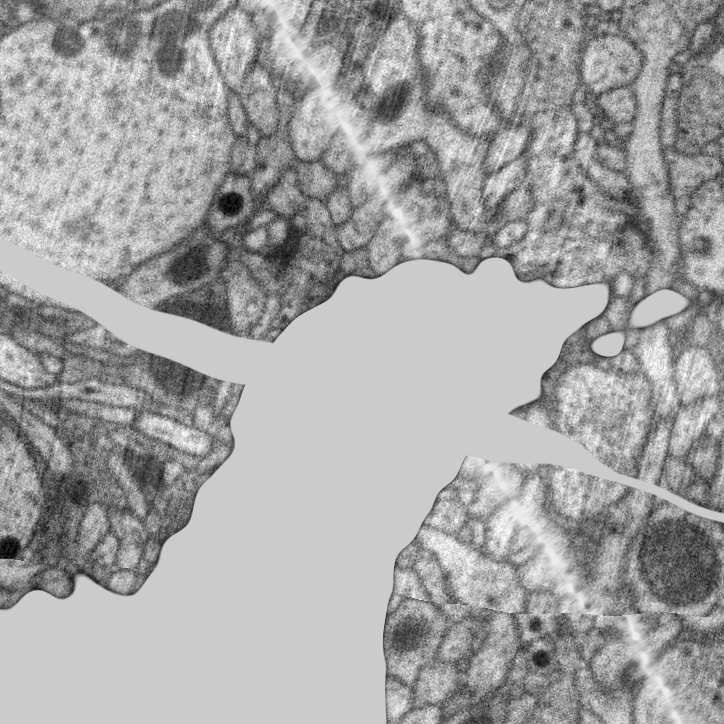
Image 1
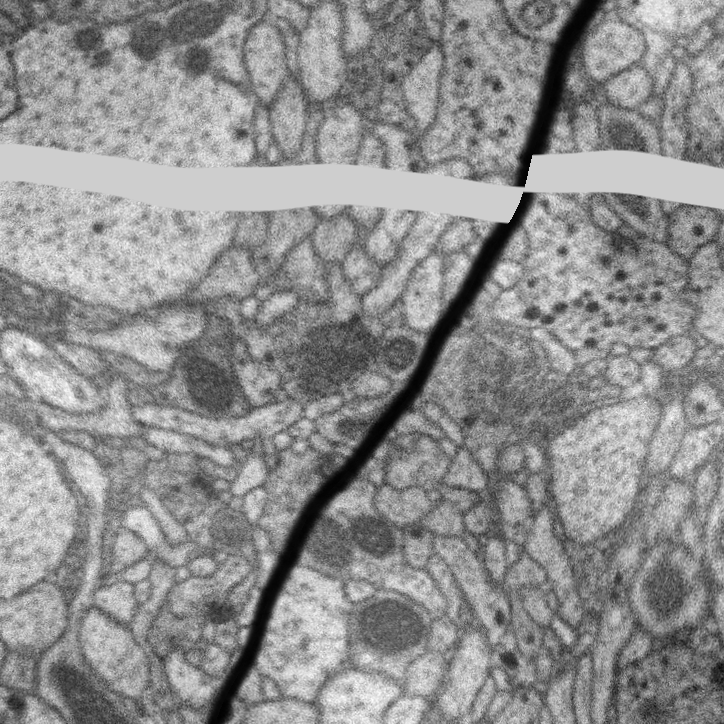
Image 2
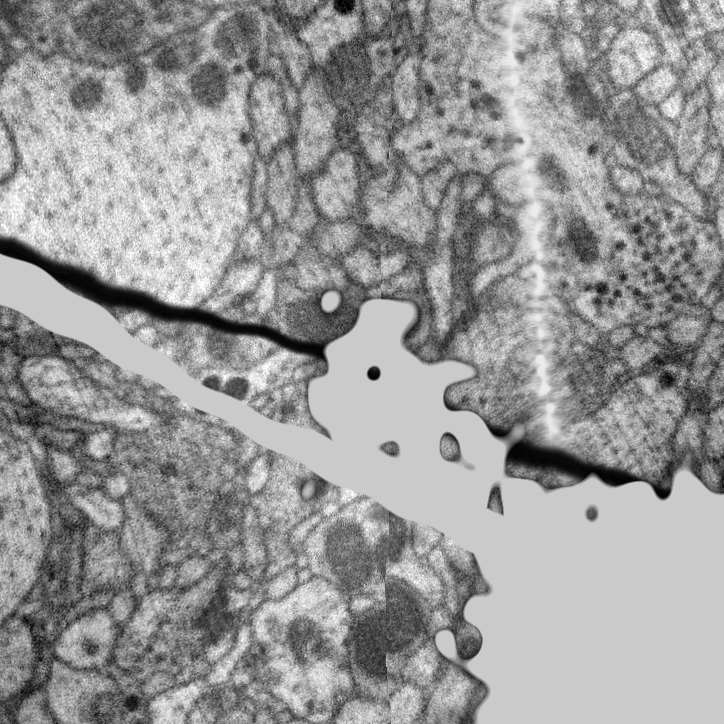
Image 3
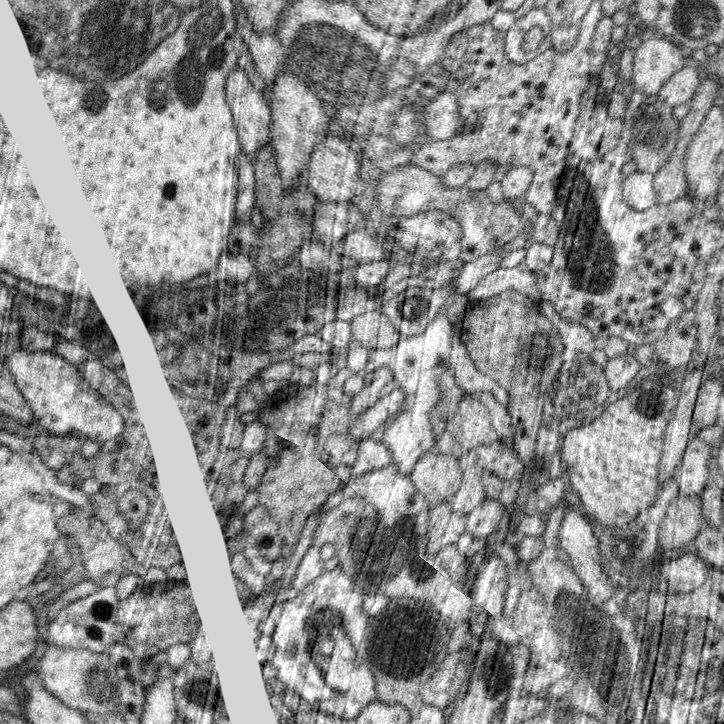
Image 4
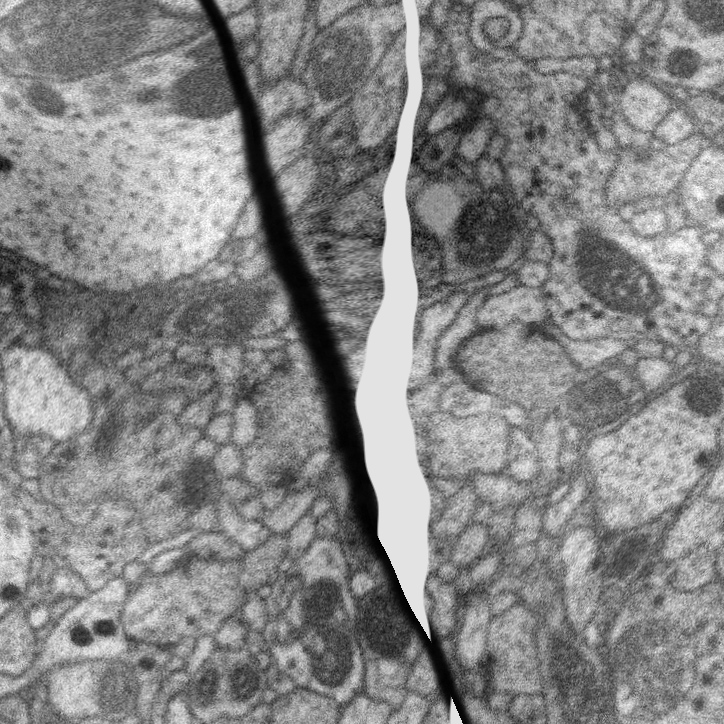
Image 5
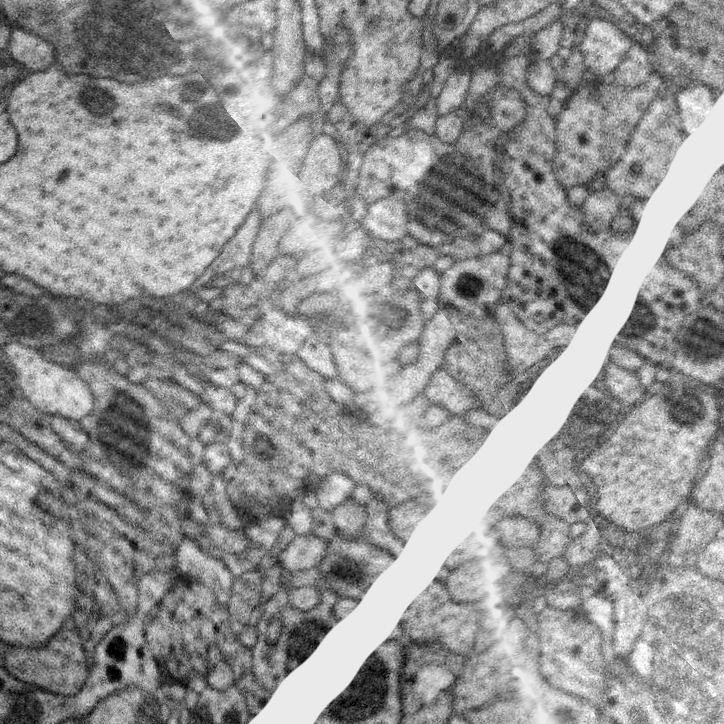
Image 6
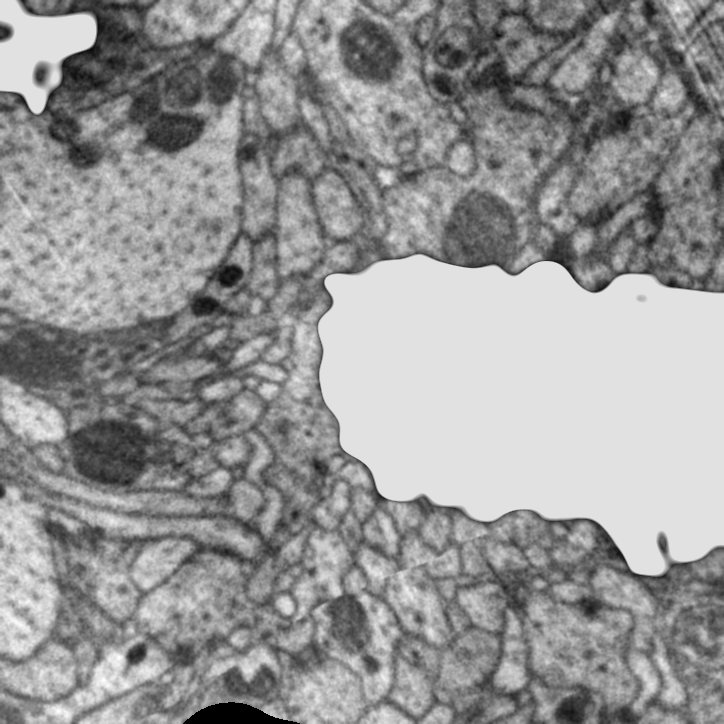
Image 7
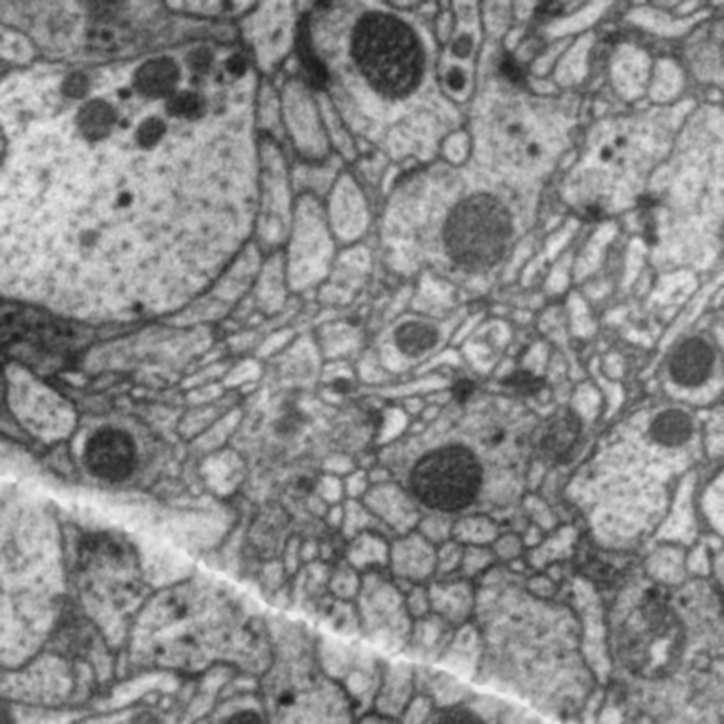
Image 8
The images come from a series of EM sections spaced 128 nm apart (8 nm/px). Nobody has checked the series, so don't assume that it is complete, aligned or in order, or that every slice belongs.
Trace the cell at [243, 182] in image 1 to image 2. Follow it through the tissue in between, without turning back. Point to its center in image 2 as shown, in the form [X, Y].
[236, 274]

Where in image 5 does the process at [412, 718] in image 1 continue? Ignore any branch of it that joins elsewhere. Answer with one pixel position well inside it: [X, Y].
[405, 722]

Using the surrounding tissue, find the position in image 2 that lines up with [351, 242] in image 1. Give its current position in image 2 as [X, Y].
[371, 295]

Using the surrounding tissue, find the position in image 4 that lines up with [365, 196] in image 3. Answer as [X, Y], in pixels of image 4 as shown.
[362, 174]

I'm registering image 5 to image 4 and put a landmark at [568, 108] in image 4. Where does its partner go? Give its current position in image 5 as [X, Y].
[549, 116]

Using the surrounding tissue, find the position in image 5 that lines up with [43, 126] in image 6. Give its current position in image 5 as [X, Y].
[5, 128]

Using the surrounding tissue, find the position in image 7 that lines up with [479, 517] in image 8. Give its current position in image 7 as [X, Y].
[475, 530]

